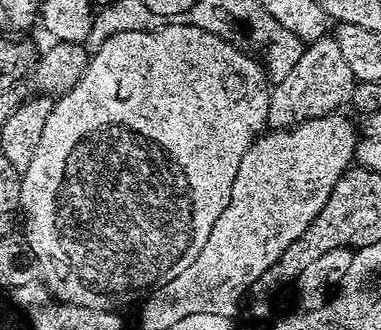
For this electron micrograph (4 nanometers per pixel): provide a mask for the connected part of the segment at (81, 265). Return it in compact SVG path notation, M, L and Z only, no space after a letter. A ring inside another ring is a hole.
M186 23L171 24L164 24L163 28L155 29L152 33L121 31L121 35L105 39L98 51L90 54L83 78L51 105L33 163L29 163L27 170L21 174L19 203L22 220L27 220L25 236L40 260L42 280L60 301L81 307L119 311L122 305L134 306L142 302L153 291L165 287L169 279L177 279L177 275L181 275L181 271L185 271L185 267L189 267L189 263L201 255L201 247L205 247L205 242L209 240L213 223L221 219L229 203L233 179L237 179L237 167L241 167L245 151L249 151L255 138L264 132L267 125L271 89L262 64L250 52L232 45L230 40L218 37L216 33Z

